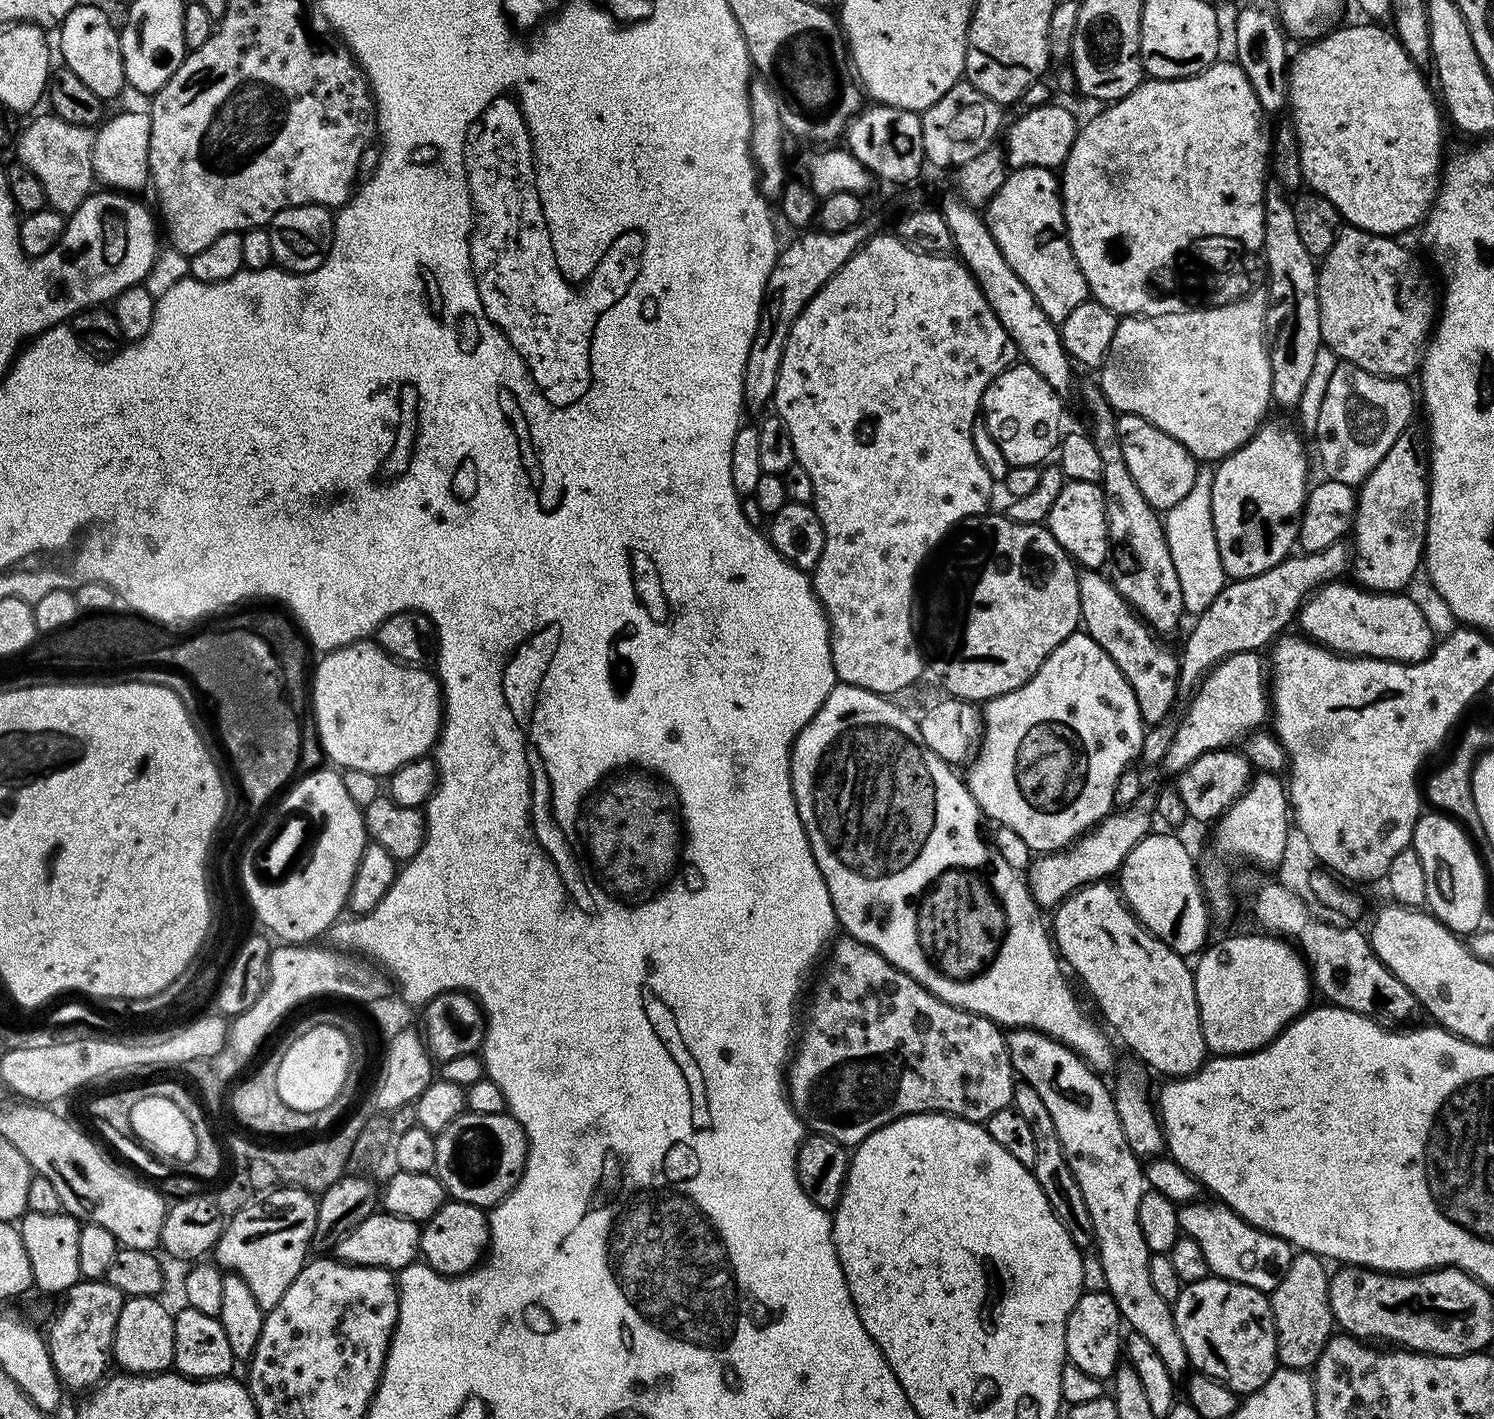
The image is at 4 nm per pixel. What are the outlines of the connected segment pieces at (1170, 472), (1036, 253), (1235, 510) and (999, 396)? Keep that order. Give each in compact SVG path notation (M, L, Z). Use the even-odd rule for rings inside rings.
M1129 412L1116 416L1116 433L1122 446L1122 458L1126 462L1126 470L1130 470L1130 478L1134 478L1138 490L1142 490L1142 498L1146 498L1146 502L1150 502L1152 508L1157 510L1173 508L1178 506L1178 502L1182 502L1182 498L1186 498L1186 494L1190 494L1190 486L1194 486L1196 481L1198 461L1190 454L1190 450L1186 450L1186 446L1182 446L1182 442L1170 438L1170 434L1146 422L1146 418Z
M1018 168L1009 175L999 195L992 199L992 236L1009 266L1033 292L1045 314L1055 322L1063 322L1083 300L1089 299L1088 282L1072 253L1072 247L1065 235L1064 201L1062 184L1057 173L1051 168Z
M1265 422L1241 448L1215 465L1212 517L1225 577L1241 580L1262 574L1287 560L1297 547L1300 516L1308 499L1310 479L1301 433L1293 428Z
M1016 362L1005 368L984 392L982 419L990 430L994 442L1002 446L1009 465L1043 465L1047 456L1057 451L1062 439L1060 428L1061 397L1056 395L1050 383L1025 362Z

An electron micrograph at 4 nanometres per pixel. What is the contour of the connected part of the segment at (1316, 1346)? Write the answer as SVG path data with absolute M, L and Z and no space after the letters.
M1297 1251L1293 1255L1286 1274L1278 1282L1278 1286L1270 1294L1272 1305L1272 1321L1276 1327L1276 1359L1283 1367L1301 1370L1315 1369L1318 1358L1326 1346L1326 1342L1334 1334L1334 1321L1330 1310L1328 1294L1329 1269L1324 1269L1325 1261L1312 1252Z

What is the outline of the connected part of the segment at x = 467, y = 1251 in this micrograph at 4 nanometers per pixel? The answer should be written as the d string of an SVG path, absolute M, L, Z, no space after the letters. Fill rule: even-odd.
M449 1199L420 1229L420 1256L444 1276L461 1276L481 1263L488 1246L488 1218L485 1209L461 1200Z

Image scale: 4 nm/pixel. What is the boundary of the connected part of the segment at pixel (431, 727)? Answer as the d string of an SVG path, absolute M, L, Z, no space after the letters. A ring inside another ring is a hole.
M375 642L347 644L341 648L335 648L332 652L323 653L319 659L320 665L317 668L315 665L314 675L310 680L310 699L317 704L317 708L320 708L320 725L316 727L316 732L320 734L320 744L324 747L325 754L333 760L333 762L331 761L333 765L340 764L336 766L339 766L341 769L366 770L375 776L387 778L393 772L397 772L402 766L406 766L411 760L427 757L433 751L436 741L440 738L442 727L442 689L439 679L431 671L428 673L429 669L427 667L401 664L393 656L386 655L381 650L379 644Z

